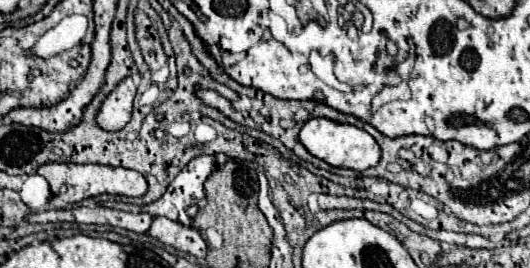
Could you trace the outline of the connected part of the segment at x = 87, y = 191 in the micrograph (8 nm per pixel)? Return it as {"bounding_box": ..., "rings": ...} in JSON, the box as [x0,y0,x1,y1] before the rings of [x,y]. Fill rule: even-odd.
{"bounding_box":[38,162,148,202],"rings":[[[48,162],[38,168],[38,174],[44,176],[56,196],[64,202],[80,202],[98,194],[124,194],[124,196],[142,196],[148,188],[146,178],[130,168],[114,168],[114,166],[98,166],[98,164],[60,164]]]}

